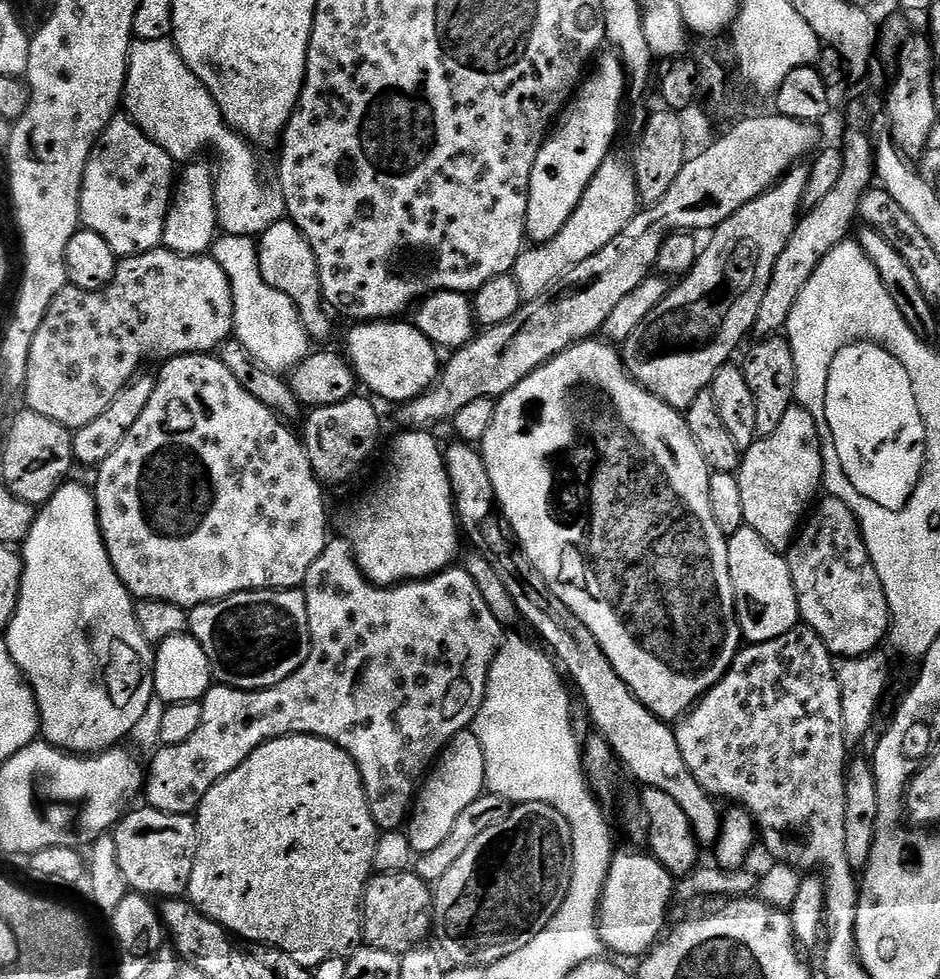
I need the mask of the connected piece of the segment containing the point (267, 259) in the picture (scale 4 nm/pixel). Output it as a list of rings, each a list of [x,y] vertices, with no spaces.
[[[269,230],[259,237],[258,249],[261,276],[274,290],[280,291],[295,302],[300,309],[300,321],[313,341],[324,340],[332,332],[332,324],[328,321],[329,313],[322,303],[320,279],[316,273],[316,259],[310,250],[308,241],[299,232],[276,232]]]

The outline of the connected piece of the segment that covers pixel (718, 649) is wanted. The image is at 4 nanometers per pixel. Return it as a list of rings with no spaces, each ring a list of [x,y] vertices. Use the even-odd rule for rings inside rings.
[[[603,339],[584,340],[581,344],[567,348],[565,352],[534,370],[534,374],[518,382],[514,390],[495,401],[494,422],[490,422],[490,430],[486,430],[486,438],[482,441],[482,455],[492,483],[492,493],[496,495],[499,515],[510,529],[524,559],[532,565],[533,573],[550,593],[551,599],[561,609],[581,620],[586,630],[590,630],[594,642],[598,644],[618,678],[643,708],[659,720],[676,722],[727,674],[728,667],[742,647],[740,626],[736,622],[736,595],[728,570],[728,542],[714,522],[709,500],[710,469],[690,434],[687,419],[644,392],[626,375],[625,361],[623,364],[616,352],[619,351]]]

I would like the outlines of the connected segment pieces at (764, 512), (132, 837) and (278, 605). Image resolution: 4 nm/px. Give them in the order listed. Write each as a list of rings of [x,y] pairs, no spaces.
[[[794,406],[786,410],[786,415],[782,417],[782,422],[778,422],[778,430],[774,430],[774,434],[757,438],[740,457],[736,481],[738,490],[742,490],[742,514],[745,525],[752,528],[754,534],[758,534],[758,538],[762,538],[762,542],[773,551],[787,553],[798,535],[802,521],[809,515],[817,499],[816,491],[821,491],[823,478],[824,459],[820,453],[820,438],[816,434],[814,418],[806,409]]]
[[[141,807],[141,812],[132,810],[116,825],[114,837],[117,842],[118,870],[127,887],[133,893],[149,898],[180,898],[187,893],[190,874],[194,870],[198,833],[195,819],[191,815],[170,816],[157,808]]]
[[[265,590],[240,592],[214,604],[199,604],[190,612],[190,634],[206,650],[213,681],[237,692],[261,692],[286,682],[306,662],[312,639],[306,614],[306,598],[300,590]]]

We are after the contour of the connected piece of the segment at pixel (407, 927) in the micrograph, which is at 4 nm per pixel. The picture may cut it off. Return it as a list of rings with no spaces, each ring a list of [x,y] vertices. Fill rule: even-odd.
[[[415,871],[398,874],[373,875],[366,887],[362,901],[362,940],[367,947],[392,952],[401,957],[406,952],[419,949],[424,939],[429,939],[432,927],[432,901],[434,892]]]

